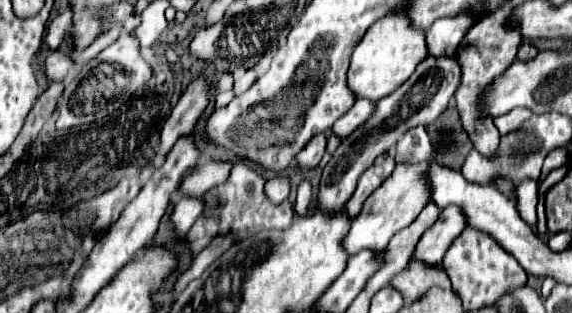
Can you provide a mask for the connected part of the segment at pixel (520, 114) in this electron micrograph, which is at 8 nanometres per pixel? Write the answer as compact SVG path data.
M514 108L510 114L504 114L504 116L494 118L494 124L496 124L498 132L500 132L502 136L506 136L508 132L516 130L526 118L530 118L530 114L532 114L532 112L526 110L526 108Z

